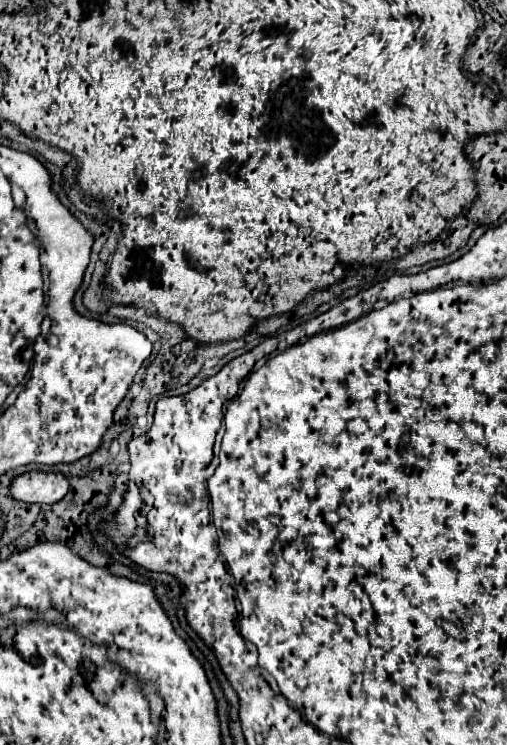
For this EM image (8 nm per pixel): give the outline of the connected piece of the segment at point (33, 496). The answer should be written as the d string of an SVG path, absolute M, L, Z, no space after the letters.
M29 471L17 475L9 485L9 495L15 501L23 503L47 503L53 505L61 501L69 491L67 477L59 473L41 473Z

